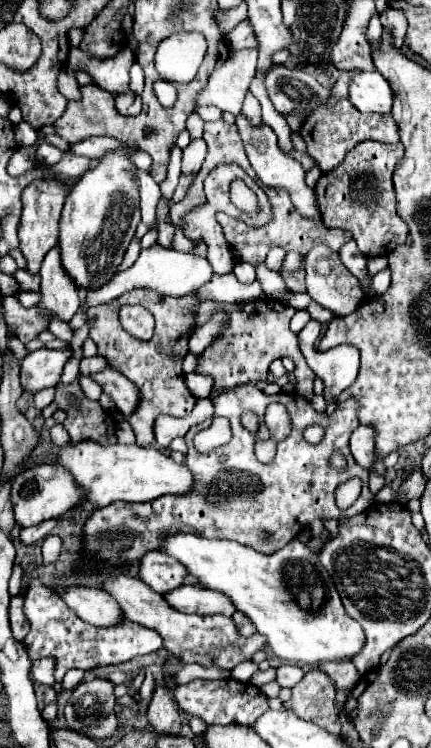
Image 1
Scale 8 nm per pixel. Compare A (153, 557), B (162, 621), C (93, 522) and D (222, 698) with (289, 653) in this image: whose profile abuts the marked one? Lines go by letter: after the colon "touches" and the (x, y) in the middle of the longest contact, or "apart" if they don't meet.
A: touches (175, 559)
B: touches (264, 638)
C: touches (227, 539)
D: apart

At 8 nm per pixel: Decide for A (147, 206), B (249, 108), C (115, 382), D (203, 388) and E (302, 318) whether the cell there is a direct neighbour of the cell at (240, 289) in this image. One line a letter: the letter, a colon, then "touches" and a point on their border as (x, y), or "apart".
A: apart
B: apart
C: apart
D: apart
E: apart

